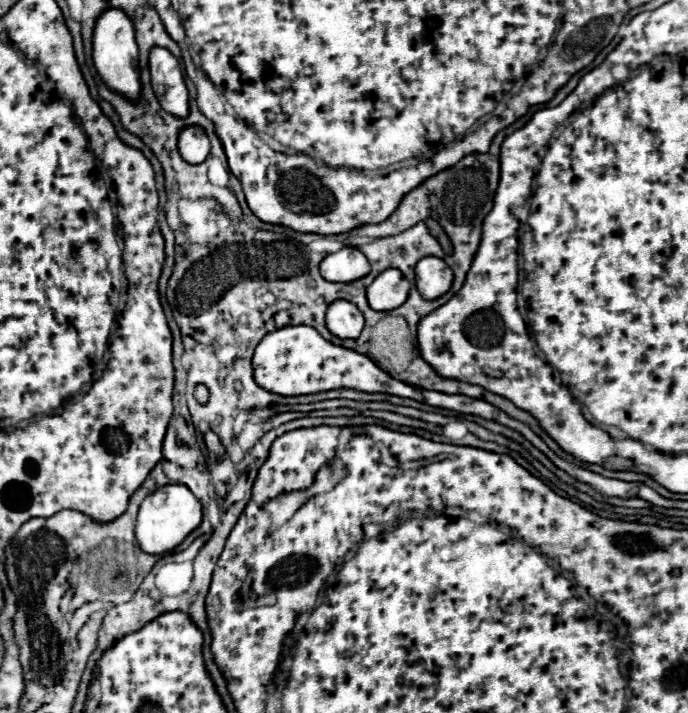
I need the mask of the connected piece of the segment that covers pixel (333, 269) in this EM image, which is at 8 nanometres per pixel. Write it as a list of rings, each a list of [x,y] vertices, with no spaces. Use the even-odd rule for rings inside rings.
[[[344,246],[328,254],[320,264],[320,274],[328,282],[354,282],[370,272],[370,262],[358,248]]]

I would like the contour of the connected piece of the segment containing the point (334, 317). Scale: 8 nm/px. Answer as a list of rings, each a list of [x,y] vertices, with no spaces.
[[[334,300],[326,312],[326,328],[338,338],[358,338],[364,328],[364,316],[352,302]]]

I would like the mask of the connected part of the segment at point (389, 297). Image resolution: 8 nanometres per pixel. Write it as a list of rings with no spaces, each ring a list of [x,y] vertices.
[[[396,268],[378,274],[376,280],[366,290],[370,308],[380,312],[390,312],[402,306],[408,298],[408,292],[410,292],[410,282]]]

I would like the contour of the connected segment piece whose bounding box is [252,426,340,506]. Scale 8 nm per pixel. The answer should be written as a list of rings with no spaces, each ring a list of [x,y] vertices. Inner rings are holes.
[[[314,426],[314,428],[298,428],[298,430],[286,432],[280,438],[276,438],[270,446],[268,460],[258,470],[252,500],[258,506],[262,506],[266,500],[272,500],[282,492],[310,486],[314,480],[314,472],[318,468],[322,468],[328,462],[328,458],[334,456],[334,448],[338,444],[338,434],[340,434],[340,428]]]

